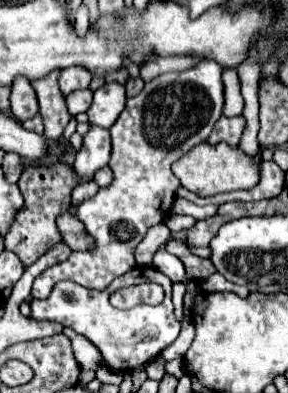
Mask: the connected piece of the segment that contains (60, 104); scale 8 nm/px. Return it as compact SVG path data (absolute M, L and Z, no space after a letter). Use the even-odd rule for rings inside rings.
M53 71L41 79L31 81L37 99L39 99L39 113L43 115L43 125L45 125L45 137L49 139L59 139L65 125L69 123L71 115L67 113L65 97L57 85L59 71Z

